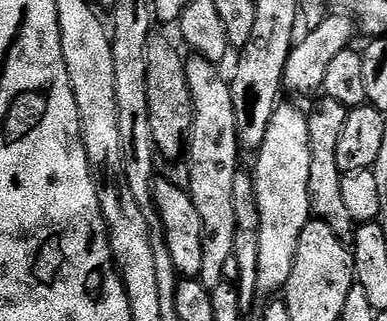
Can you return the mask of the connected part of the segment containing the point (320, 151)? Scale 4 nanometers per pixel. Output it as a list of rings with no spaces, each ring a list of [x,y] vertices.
[[[322,95],[317,98],[311,109],[308,109],[306,122],[310,132],[310,150],[312,151],[312,167],[308,175],[308,191],[310,192],[310,208],[313,216],[328,223],[332,231],[344,242],[354,240],[356,224],[344,203],[341,191],[342,169],[336,163],[336,143],[340,139],[340,131],[344,131],[344,119],[348,112],[347,106],[336,103],[336,99]]]

